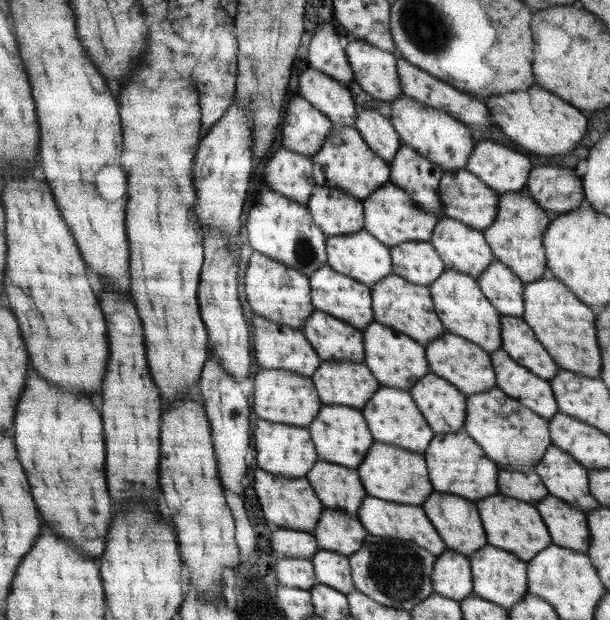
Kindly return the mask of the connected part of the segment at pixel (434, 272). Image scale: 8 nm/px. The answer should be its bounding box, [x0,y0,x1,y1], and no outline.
[389,241,444,288]

